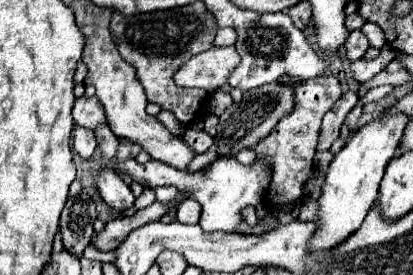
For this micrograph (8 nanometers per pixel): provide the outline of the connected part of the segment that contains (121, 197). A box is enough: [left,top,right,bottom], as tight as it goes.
[97,166,135,212]

